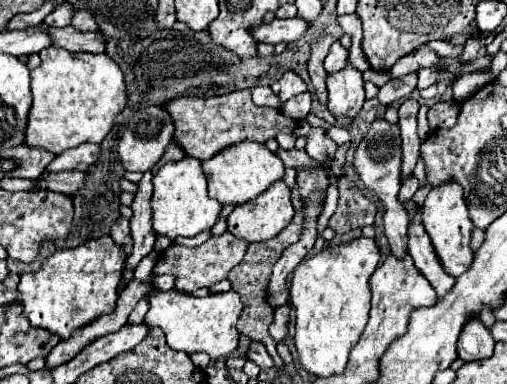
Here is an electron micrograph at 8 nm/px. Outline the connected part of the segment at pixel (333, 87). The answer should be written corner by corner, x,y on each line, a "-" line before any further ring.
350,64
328,76
328,110
334,116
346,116
354,118
360,114
364,106
364,80
362,72
352,68

